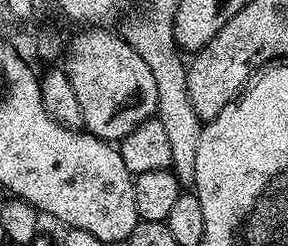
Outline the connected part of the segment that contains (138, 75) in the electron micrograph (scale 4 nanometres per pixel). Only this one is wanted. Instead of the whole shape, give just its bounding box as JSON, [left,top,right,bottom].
[64,29,158,141]

